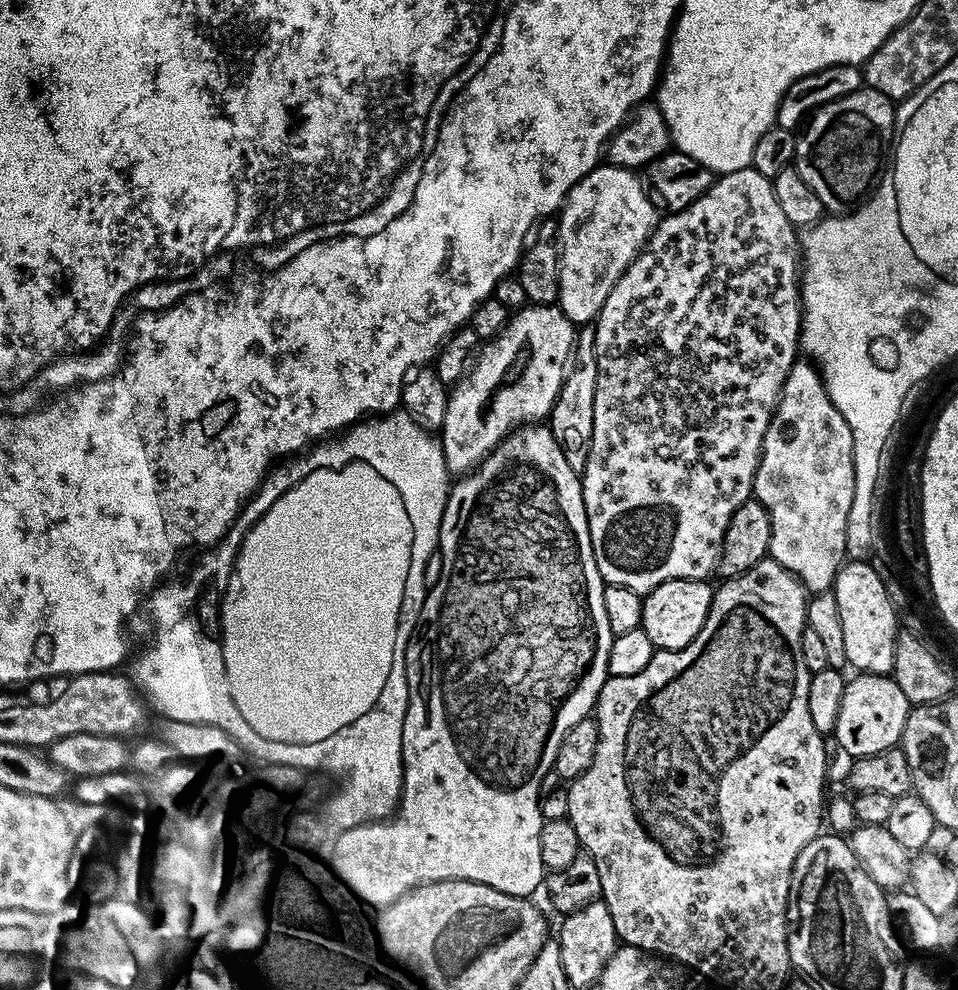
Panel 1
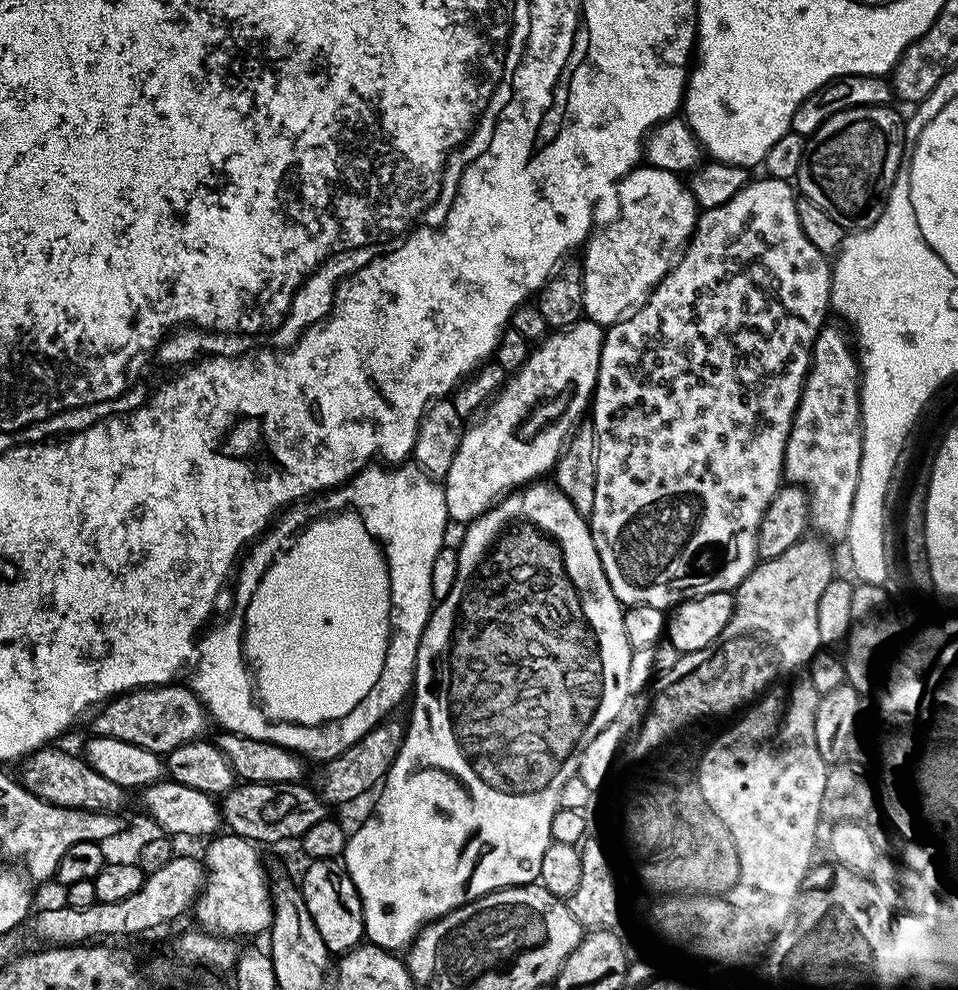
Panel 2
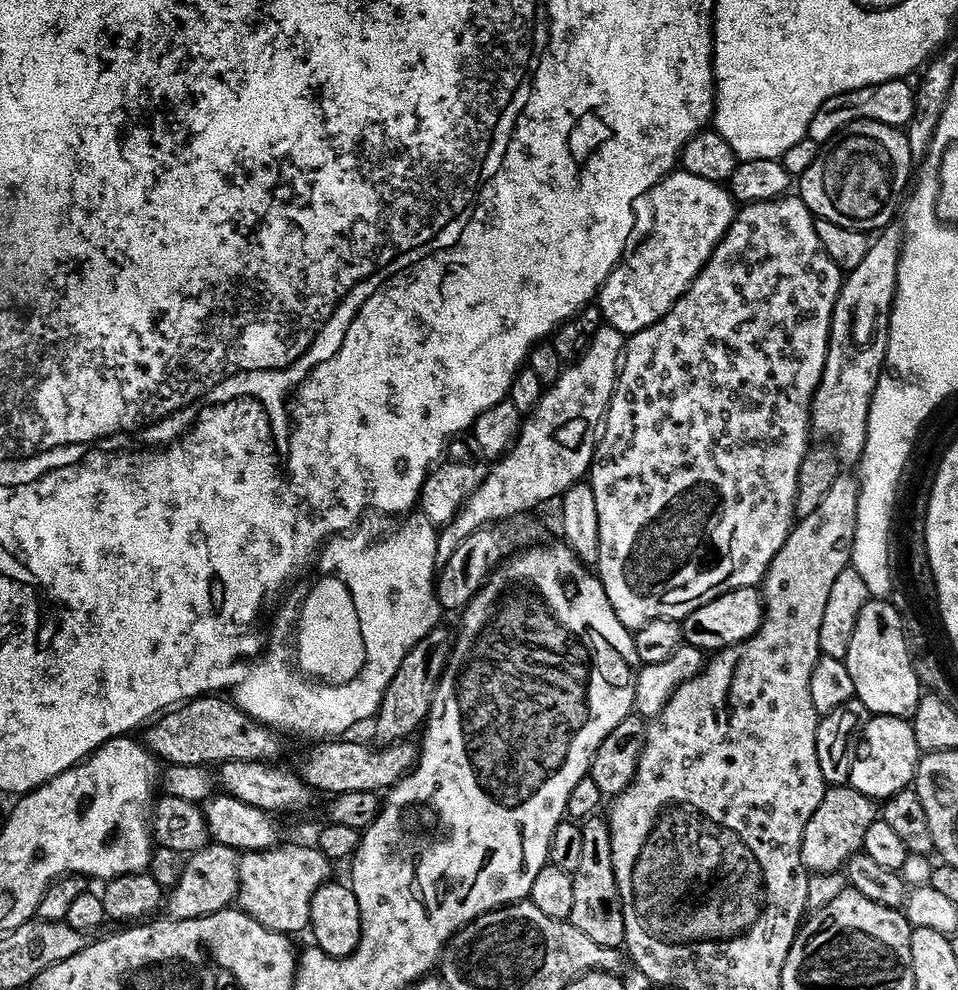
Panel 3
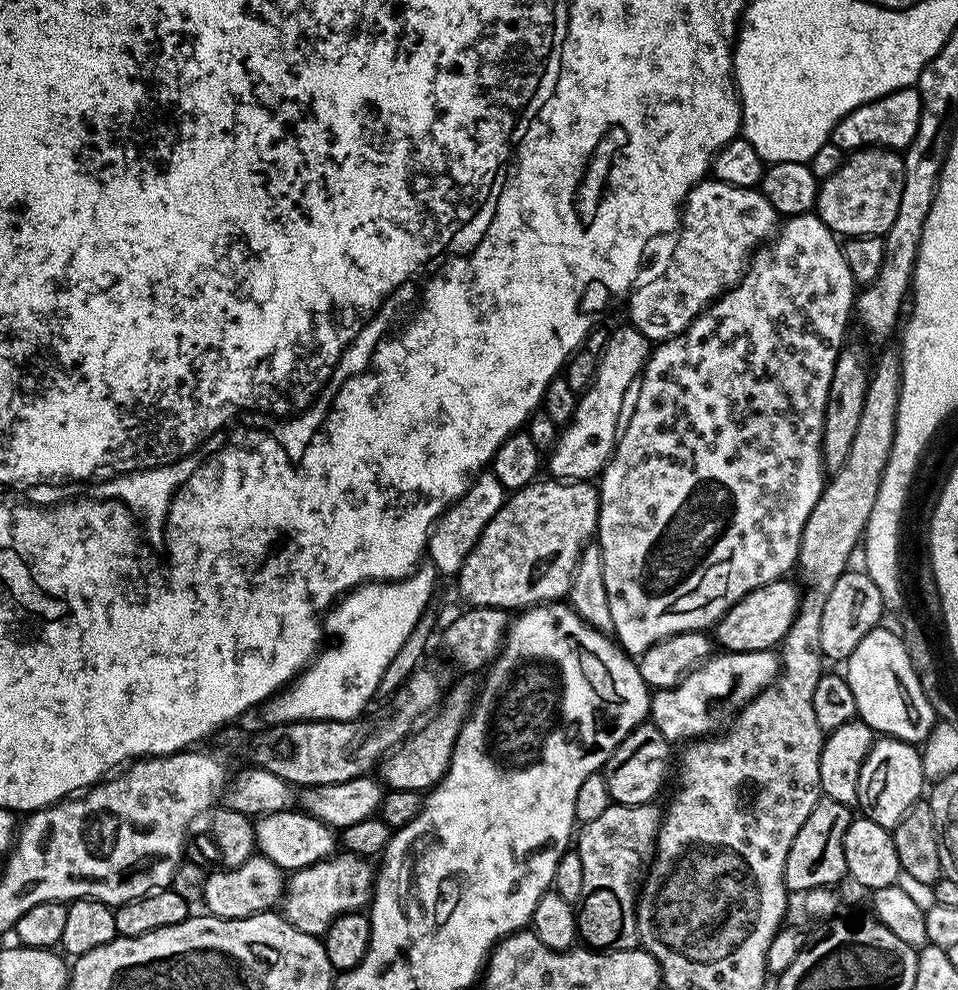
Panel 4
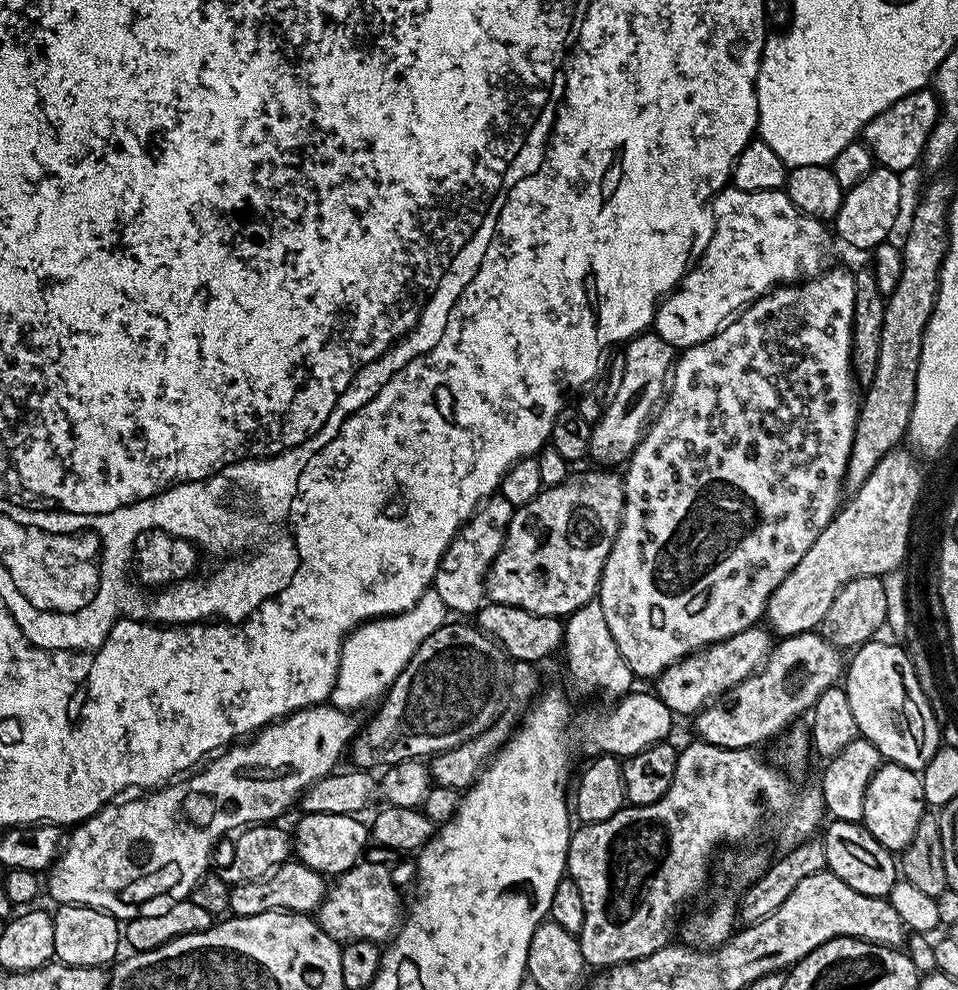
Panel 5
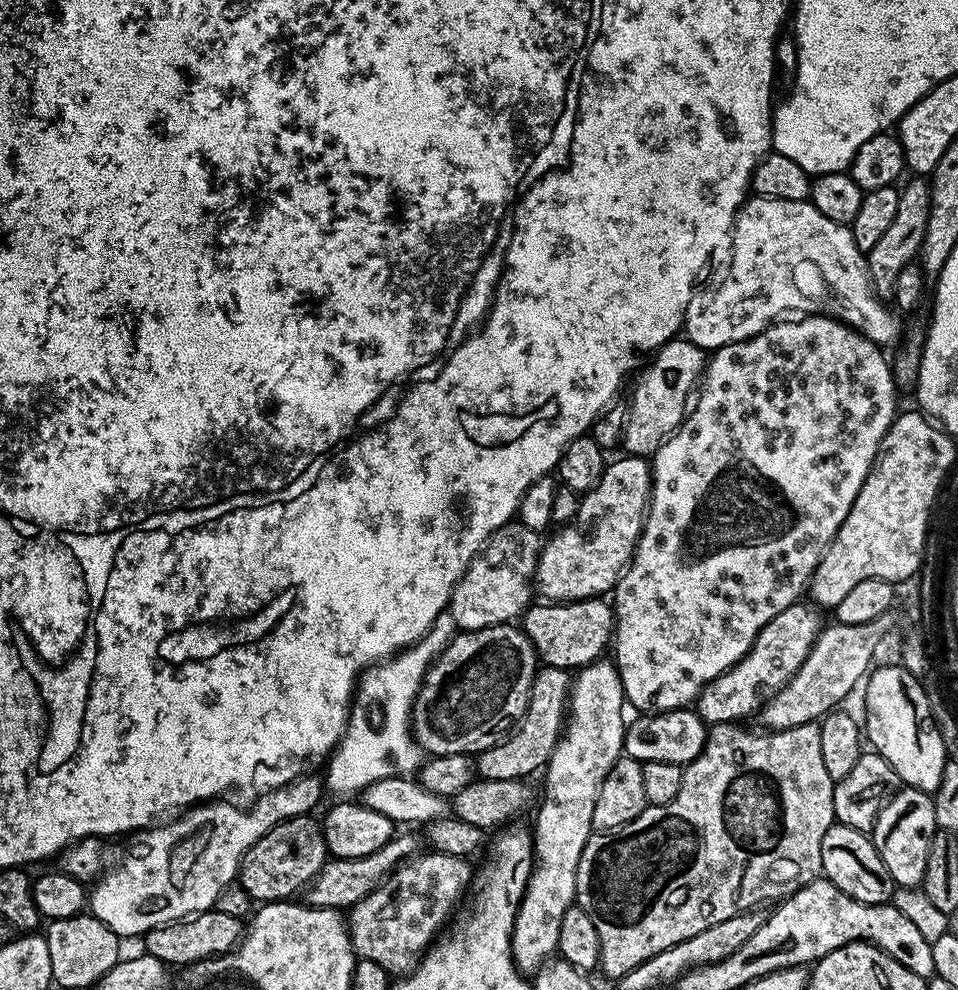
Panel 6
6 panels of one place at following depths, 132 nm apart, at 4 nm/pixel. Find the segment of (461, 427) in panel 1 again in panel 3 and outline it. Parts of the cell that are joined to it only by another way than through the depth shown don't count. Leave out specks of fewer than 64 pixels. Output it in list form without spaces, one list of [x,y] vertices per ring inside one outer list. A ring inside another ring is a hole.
[[[601,323],[588,340],[588,349],[567,366],[561,367],[555,380],[545,387],[536,408],[523,417],[520,433],[512,443],[512,449],[485,471],[484,480],[470,494],[470,498],[460,507],[460,512],[439,529],[436,537],[436,562],[444,565],[462,541],[479,528],[511,520],[513,516],[531,513],[535,504],[555,501],[564,491],[585,479],[592,467],[592,456],[596,452],[596,441],[601,431],[608,403],[614,394],[616,376],[620,372],[620,361],[624,355],[625,333],[614,330],[614,326]]]

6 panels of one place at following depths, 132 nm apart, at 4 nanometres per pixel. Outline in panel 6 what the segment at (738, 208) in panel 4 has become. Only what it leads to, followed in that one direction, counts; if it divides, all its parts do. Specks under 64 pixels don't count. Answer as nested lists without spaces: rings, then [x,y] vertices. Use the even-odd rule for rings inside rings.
[[[753,195],[736,213],[736,221],[732,223],[731,248],[732,257],[728,265],[718,269],[708,281],[705,279],[692,293],[690,306],[686,306],[682,332],[690,342],[694,342],[694,346],[715,350],[749,340],[777,323],[785,314],[829,316],[831,320],[839,320],[881,346],[895,345],[899,341],[902,324],[896,321],[897,313],[872,291],[868,262],[865,253],[860,252],[854,242],[851,227],[830,222],[830,218],[826,218],[826,214],[818,214],[808,200]]]

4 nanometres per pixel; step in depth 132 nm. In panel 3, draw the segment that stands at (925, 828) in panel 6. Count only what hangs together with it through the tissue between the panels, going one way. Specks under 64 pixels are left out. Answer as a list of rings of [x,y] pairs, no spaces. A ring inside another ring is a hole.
[[[869,715],[861,724],[860,736],[856,739],[854,766],[850,766],[848,784],[870,799],[883,802],[915,781],[921,755],[914,730],[905,717]]]

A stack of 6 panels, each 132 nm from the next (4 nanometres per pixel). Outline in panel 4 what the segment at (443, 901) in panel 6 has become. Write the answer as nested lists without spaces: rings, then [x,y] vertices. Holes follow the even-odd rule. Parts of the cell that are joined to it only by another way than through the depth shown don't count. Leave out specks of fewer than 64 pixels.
[[[337,851],[326,860],[319,860],[305,868],[297,868],[287,877],[282,897],[282,915],[302,934],[323,937],[328,928],[342,914],[359,912],[369,907],[372,899],[374,868],[363,856]]]

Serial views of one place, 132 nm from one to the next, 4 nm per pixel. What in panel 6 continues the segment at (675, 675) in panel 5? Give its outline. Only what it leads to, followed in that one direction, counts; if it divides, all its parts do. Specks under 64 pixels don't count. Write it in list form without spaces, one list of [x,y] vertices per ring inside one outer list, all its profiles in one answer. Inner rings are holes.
[[[797,602],[782,610],[782,614],[766,622],[758,638],[754,638],[748,653],[739,662],[703,688],[694,708],[705,724],[731,724],[743,721],[743,716],[751,712],[752,715],[759,713],[766,697],[781,688],[798,671],[802,662],[806,662],[812,643],[820,635],[822,627],[821,613],[815,607],[812,608],[807,608],[804,602]]]

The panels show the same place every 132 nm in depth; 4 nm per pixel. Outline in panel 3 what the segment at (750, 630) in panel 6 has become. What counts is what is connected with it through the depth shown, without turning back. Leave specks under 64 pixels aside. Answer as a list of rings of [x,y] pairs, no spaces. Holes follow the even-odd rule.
[[[785,194],[770,202],[746,204],[737,211],[736,219],[672,309],[658,322],[646,326],[646,330],[638,330],[625,339],[614,394],[592,456],[590,483],[598,509],[598,575],[614,614],[629,630],[641,628],[651,620],[683,621],[698,606],[735,588],[751,588],[763,581],[764,572],[782,542],[786,542],[794,523],[798,470],[810,447],[812,395],[826,362],[830,318],[841,279],[840,268],[822,250],[822,242],[818,242],[813,214],[799,195]]]

